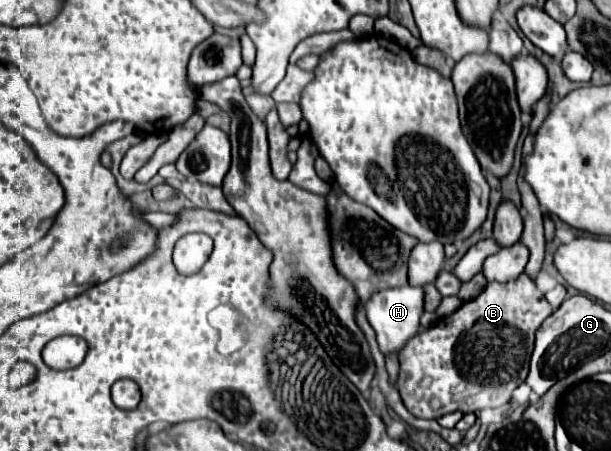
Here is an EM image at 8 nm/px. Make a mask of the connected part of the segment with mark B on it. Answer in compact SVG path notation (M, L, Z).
M521 274L517 280L511 280L507 284L489 282L477 298L465 302L455 314L439 320L433 328L423 330L421 334L411 338L401 350L397 388L403 404L417 418L441 418L451 412L469 414L509 404L513 390L527 378L535 332L551 312L553 310L549 302L527 274Z

